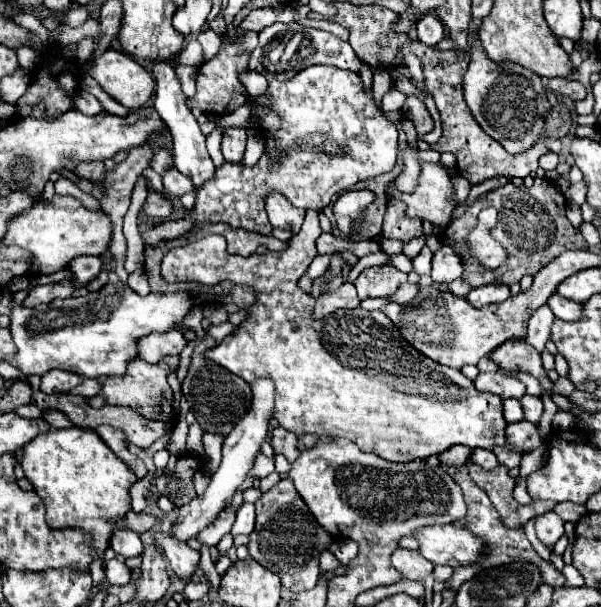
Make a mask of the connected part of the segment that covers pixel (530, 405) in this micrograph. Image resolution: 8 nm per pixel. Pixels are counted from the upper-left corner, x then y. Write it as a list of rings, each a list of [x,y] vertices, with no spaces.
[[[524,394],[520,398],[520,404],[522,404],[522,410],[524,410],[524,418],[532,424],[538,424],[542,412],[544,412],[544,406],[542,406],[542,400],[538,396],[530,396],[530,394]]]

